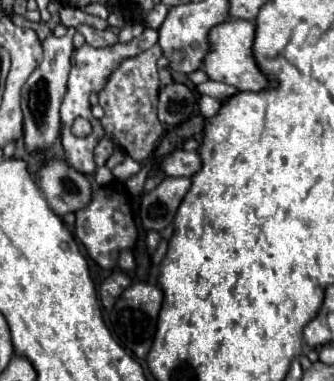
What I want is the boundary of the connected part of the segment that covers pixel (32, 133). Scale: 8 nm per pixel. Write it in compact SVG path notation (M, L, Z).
M69 27L65 37L55 37L49 35L43 41L43 61L41 65L31 73L31 77L27 79L25 87L23 87L23 95L21 95L21 109L23 109L23 131L25 131L25 147L29 151L37 151L37 149L45 149L51 147L53 141L59 135L59 107L61 107L61 99L65 95L65 85L67 85L67 75L69 75L69 67L71 67L71 53L73 53L73 35L75 29Z

